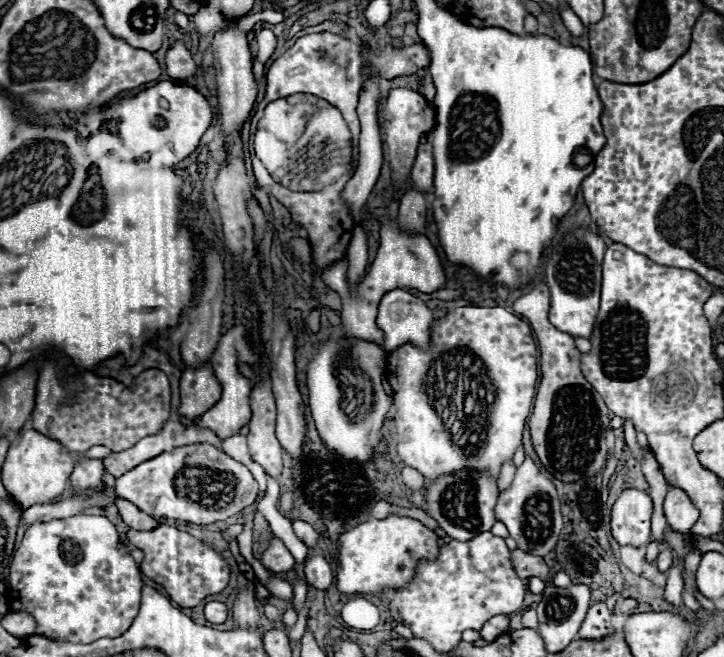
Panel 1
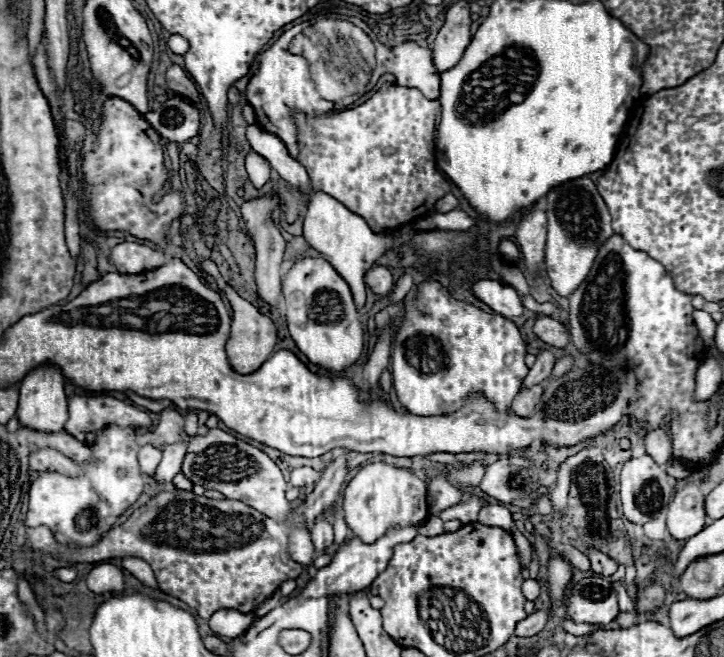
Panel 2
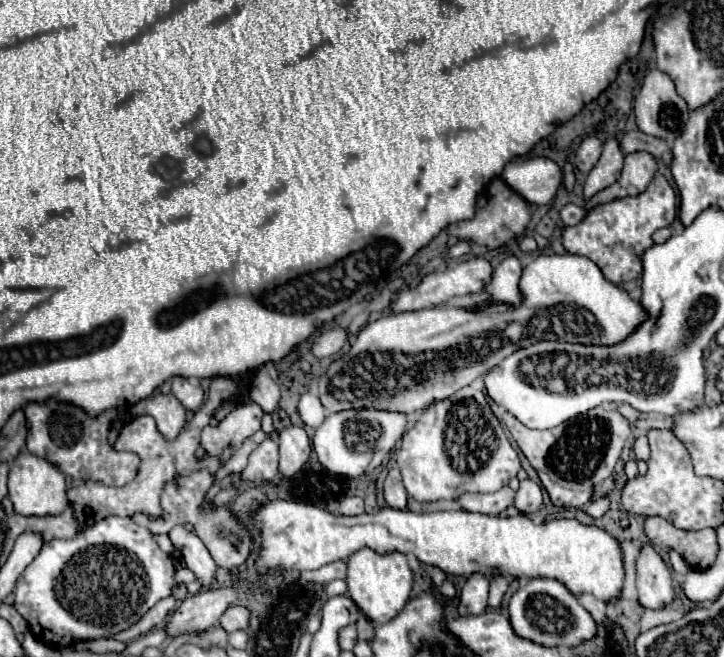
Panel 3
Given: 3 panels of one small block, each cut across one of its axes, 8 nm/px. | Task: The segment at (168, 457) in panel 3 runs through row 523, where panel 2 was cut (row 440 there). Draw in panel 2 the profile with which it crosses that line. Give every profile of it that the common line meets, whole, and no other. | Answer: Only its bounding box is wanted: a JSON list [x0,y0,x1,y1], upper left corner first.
[70,396,152,444]

